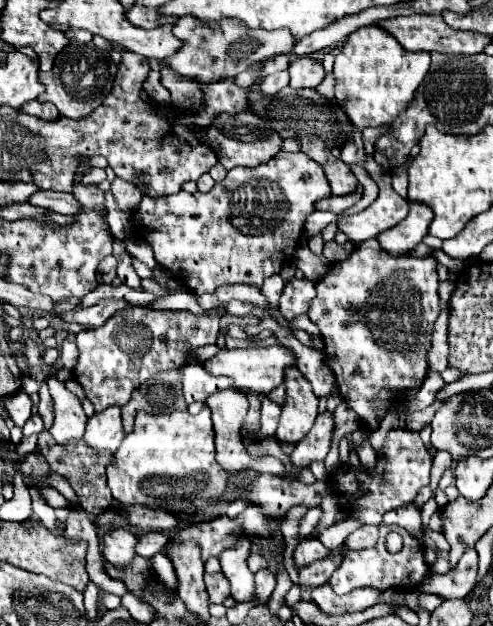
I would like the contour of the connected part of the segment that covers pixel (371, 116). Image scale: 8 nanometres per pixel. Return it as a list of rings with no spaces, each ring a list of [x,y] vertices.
[[[379,24],[361,26],[351,32],[335,56],[335,98],[345,110],[355,132],[361,134],[369,126],[385,126],[407,108],[417,86],[423,82],[431,64],[427,52],[407,52],[397,40]]]

